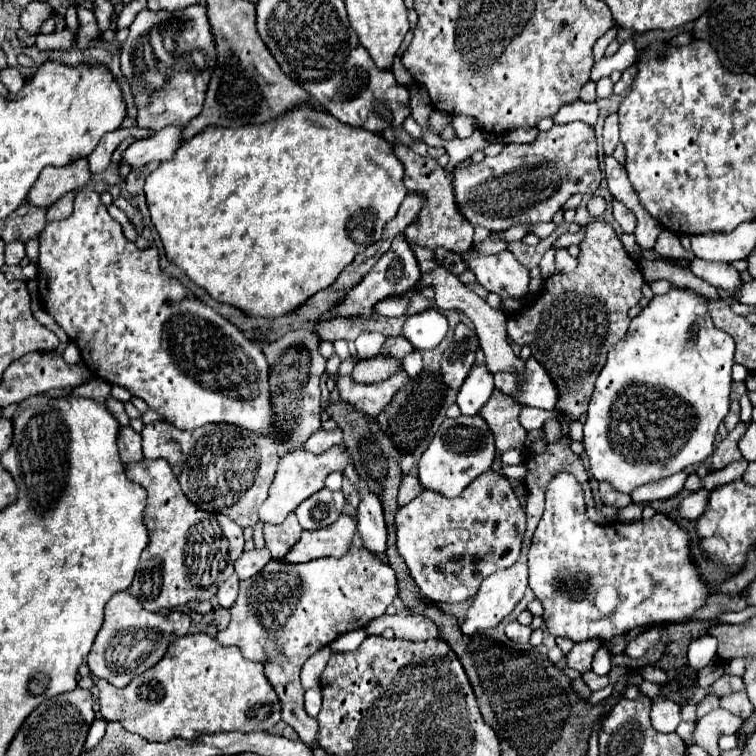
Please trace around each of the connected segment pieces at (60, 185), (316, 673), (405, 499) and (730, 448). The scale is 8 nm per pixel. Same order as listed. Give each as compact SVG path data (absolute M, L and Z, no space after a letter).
M77 159L67 167L49 167L41 171L41 177L35 181L33 189L29 191L27 203L35 207L51 207L57 199L61 199L69 191L79 191L89 181L91 171L87 159Z
M325 646L323 649L317 651L317 655L309 657L309 659L305 661L303 671L301 671L301 683L303 683L305 689L319 685L319 677L321 677L321 673L326 667L331 654L332 652L329 646Z
M405 475L403 481L401 481L401 487L399 487L399 507L407 505L411 499L415 499L419 493L423 491L421 483L417 477L411 477L411 475Z
M737 423L737 427L717 445L717 449L715 449L713 455L711 455L713 469L723 469L723 467L727 467L729 463L739 461L739 459L743 457L741 451L739 451L739 447L737 447L737 443L739 443L739 439L743 437L745 429L747 429L745 423Z

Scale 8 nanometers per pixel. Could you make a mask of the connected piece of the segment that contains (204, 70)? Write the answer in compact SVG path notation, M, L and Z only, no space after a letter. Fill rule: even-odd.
M193 5L189 9L181 9L177 13L153 13L143 9L137 13L135 21L131 23L131 33L121 49L121 71L131 83L131 95L137 107L137 127L161 131L167 125L183 127L189 119L197 117L203 109L203 99L207 91L207 83L213 73L215 65L215 43L211 35L211 27L207 21L207 11L203 5ZM203 53L207 61L195 61L193 55Z

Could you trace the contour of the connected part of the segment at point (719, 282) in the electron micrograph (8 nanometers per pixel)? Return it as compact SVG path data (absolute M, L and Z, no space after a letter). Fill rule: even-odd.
M695 257L691 261L691 271L705 279L707 283L711 283L713 287L723 287L729 295L741 285L739 273L733 265L729 263L721 263L721 261L701 261L699 257Z

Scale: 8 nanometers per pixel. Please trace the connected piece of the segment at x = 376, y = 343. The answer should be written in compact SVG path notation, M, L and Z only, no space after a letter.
M363 331L357 341L355 341L355 347L357 347L357 357L359 359L369 359L369 357L375 357L383 345L385 337L379 335L379 333L367 333Z

